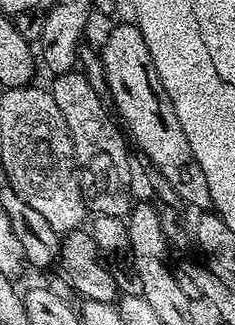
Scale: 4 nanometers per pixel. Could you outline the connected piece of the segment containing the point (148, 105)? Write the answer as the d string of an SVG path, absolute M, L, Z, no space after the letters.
M136 24L117 25L110 31L101 49L101 69L105 72L105 85L113 96L112 108L128 140L141 148L142 155L153 163L152 168L166 177L186 206L191 205L197 211L208 210L211 207L211 193L207 175L195 159L195 151L191 151L187 135L183 135L179 115L175 115L175 107L171 99L167 99L163 83L159 83L159 71L155 71L151 51L147 51L147 43Z

